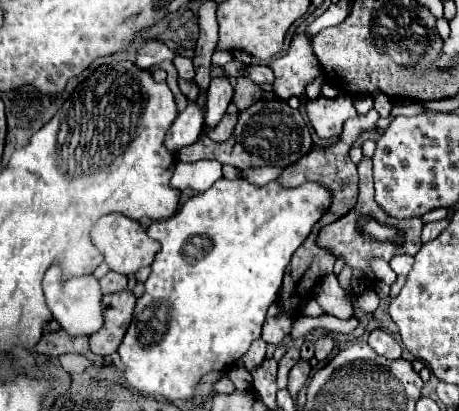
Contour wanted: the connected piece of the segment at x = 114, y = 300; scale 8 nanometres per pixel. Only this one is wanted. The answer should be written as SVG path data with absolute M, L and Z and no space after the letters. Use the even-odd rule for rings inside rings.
M131 291L103 295L101 307L103 307L105 323L97 333L93 333L89 337L91 351L95 355L113 355L117 351L119 341L123 339L123 335L131 323L135 301L137 299L133 297Z

